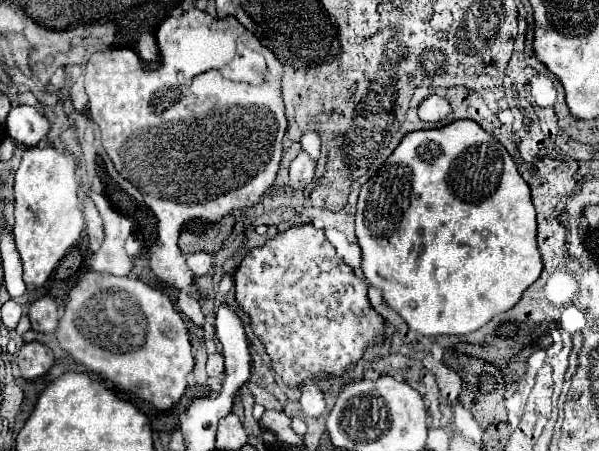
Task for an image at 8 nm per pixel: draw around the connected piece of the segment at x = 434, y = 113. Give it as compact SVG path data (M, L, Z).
M429 96L419 104L419 118L423 122L439 122L449 114L449 102L441 96Z

